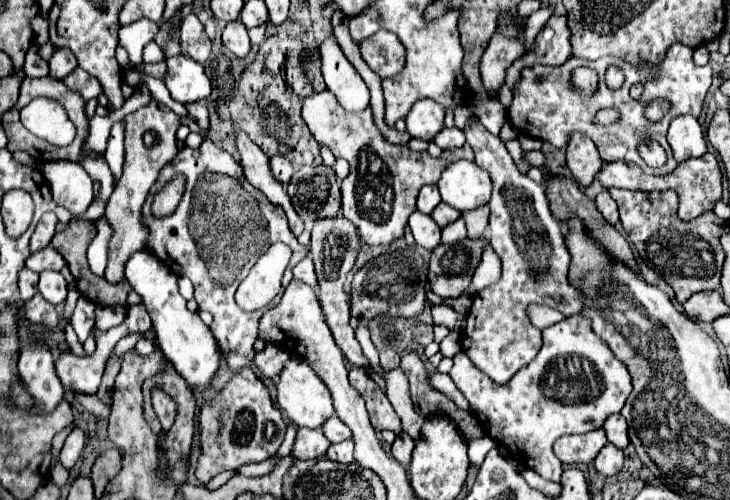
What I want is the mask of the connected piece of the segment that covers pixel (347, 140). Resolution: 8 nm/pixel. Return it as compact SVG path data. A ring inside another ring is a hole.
M327 89L305 97L301 115L311 129L311 135L321 145L331 149L335 157L343 157L349 161L351 171L343 179L341 189L341 193L347 193L341 197L341 213L351 219L355 227L359 227L359 235L367 245L389 245L401 239L405 235L409 215L417 209L415 201L419 189L429 183L437 183L441 171L453 161L473 161L473 151L467 143L461 149L443 151L437 159L433 159L427 151L417 153L411 151L407 145L393 145L381 135L381 131L373 123L371 107L359 113L343 111Z

